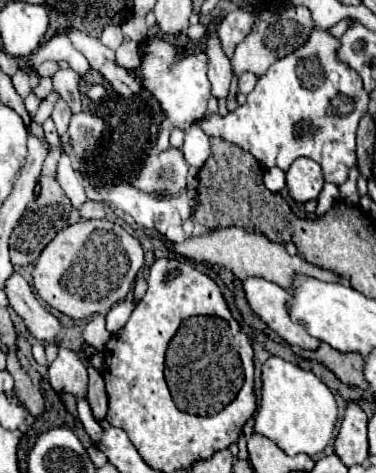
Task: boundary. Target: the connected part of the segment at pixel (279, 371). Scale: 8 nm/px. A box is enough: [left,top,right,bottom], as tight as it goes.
[254,357,336,457]

